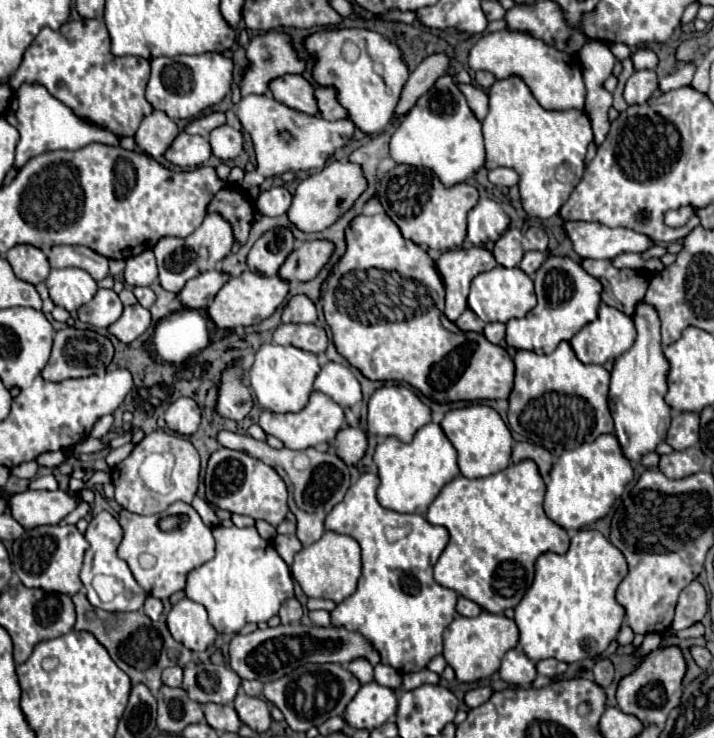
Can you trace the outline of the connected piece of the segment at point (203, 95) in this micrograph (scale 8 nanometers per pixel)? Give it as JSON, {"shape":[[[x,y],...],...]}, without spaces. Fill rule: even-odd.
{"shape":[[[219,53],[203,55],[177,55],[177,57],[157,57],[151,61],[151,79],[147,83],[145,97],[153,109],[165,111],[171,119],[195,119],[199,113],[215,103],[219,103],[233,81],[233,61]]]}

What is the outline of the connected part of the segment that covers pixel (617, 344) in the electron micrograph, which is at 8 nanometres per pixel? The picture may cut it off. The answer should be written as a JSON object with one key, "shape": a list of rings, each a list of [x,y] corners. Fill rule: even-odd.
{"shape":[[[601,303],[597,319],[585,325],[569,343],[579,361],[603,365],[605,361],[617,359],[625,353],[633,341],[633,319],[619,309]]]}

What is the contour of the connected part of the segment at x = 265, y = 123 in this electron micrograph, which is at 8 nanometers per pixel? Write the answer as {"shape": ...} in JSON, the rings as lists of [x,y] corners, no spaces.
{"shape":[[[269,93],[241,97],[241,101],[237,103],[237,117],[243,129],[251,135],[257,153],[255,171],[245,173],[245,179],[241,183],[245,189],[261,185],[263,179],[279,177],[285,171],[321,169],[327,159],[335,153],[335,149],[349,143],[355,131],[355,125],[349,119],[331,123],[319,115],[305,115],[277,103]]]}

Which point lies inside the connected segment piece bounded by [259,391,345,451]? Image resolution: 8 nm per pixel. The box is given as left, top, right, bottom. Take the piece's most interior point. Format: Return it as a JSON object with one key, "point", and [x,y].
{"point":[318,422]}

